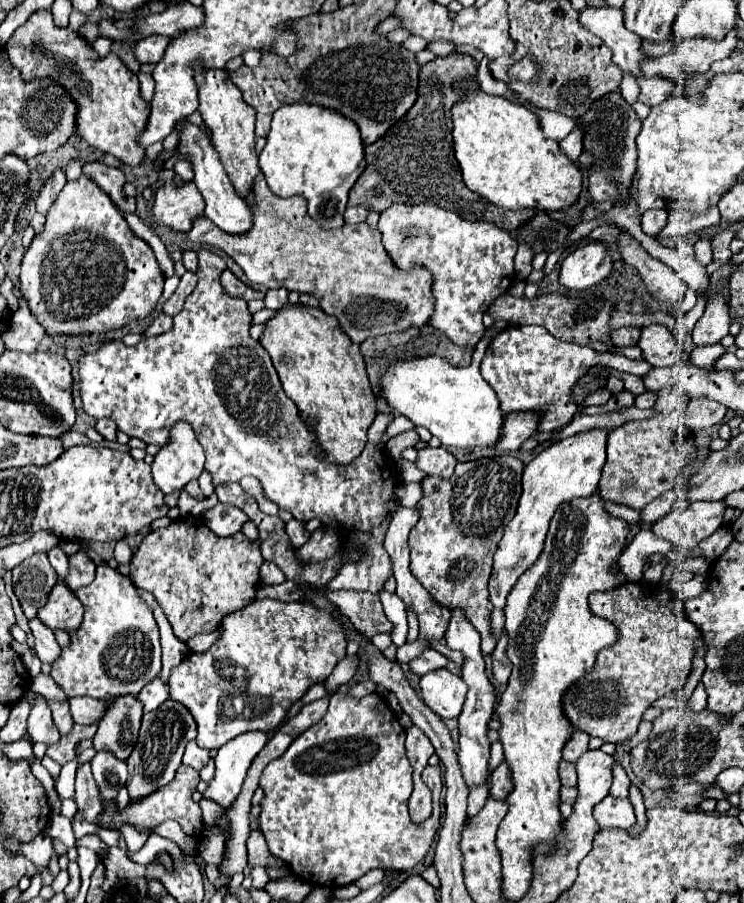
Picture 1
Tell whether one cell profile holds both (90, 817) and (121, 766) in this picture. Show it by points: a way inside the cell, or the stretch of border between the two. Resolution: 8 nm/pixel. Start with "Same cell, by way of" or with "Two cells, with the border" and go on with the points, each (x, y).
Two cells, with the border (90, 763), (90, 766), (92, 767), (93, 777), (97, 782), (98, 788), (101, 792), (101, 797), (103, 798), (103, 801), (105, 803)

